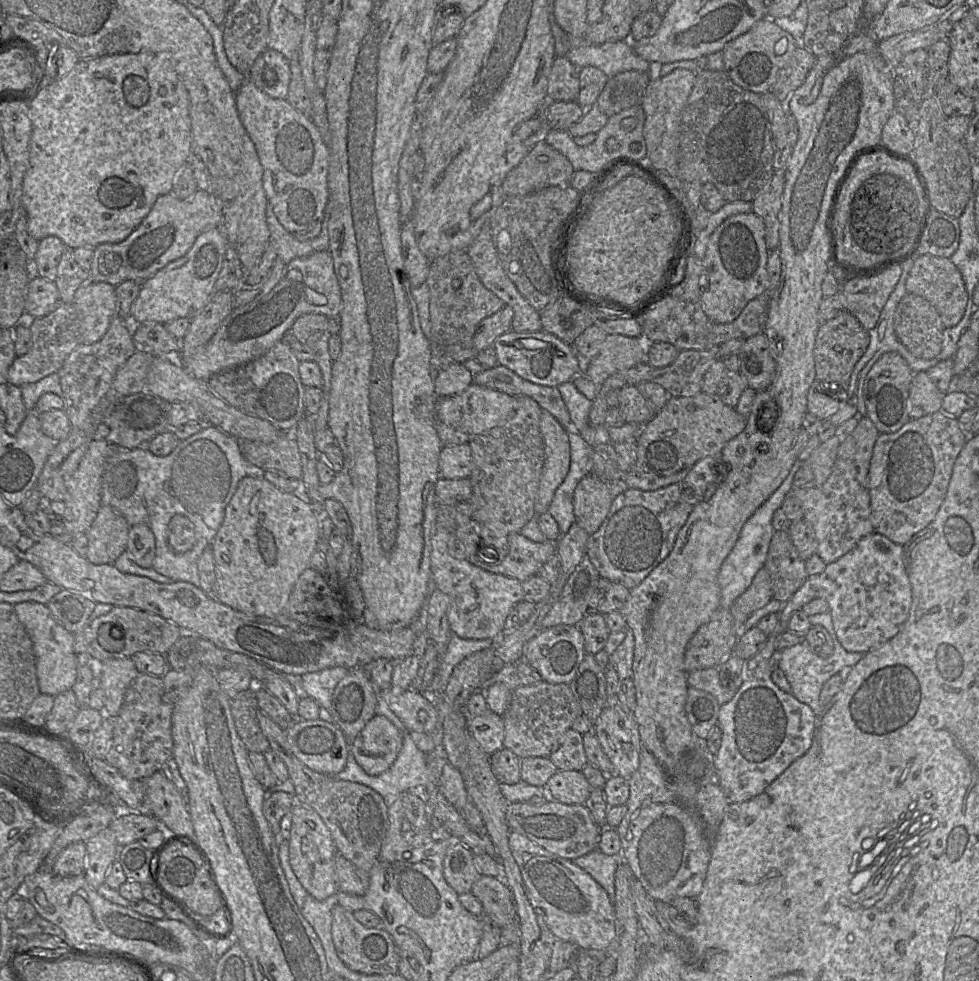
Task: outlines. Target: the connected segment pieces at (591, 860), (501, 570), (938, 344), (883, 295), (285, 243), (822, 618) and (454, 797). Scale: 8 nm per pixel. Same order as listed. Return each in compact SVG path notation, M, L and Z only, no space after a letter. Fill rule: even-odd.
M598 849L573 860L574 864L589 873L607 892L615 906L615 872L623 863L619 856L608 856Z
M511 533L507 535L507 542L508 542L508 554L502 561L499 561L499 560L493 561L492 557L493 557L493 554L496 552L496 550L493 549L493 545L490 545L490 544L488 549L483 549L484 545L482 544L481 547L483 552L480 552L480 555L487 554L490 557L489 560L487 558L481 557L481 559L479 558L477 559L477 561L475 561L470 556L468 556L467 560L473 565L484 569L485 571L495 573L495 574L501 574L510 578L517 579L520 582L524 582L531 576L536 575L539 568L547 561L547 559L556 553L556 541L550 541L548 539L545 540L544 542L533 542L528 538L526 538L525 536L521 535L520 533Z
M906 294L899 302L894 314L894 331L915 357L936 357L942 349L945 329L937 310L926 299Z
M898 264L873 278L848 280L842 287L845 310L855 316L867 331L875 327L900 279L902 265Z
M268 202L266 221L270 232L270 243L273 245L277 257L286 265L295 258L329 250L328 220L323 219L319 235L308 241L299 241L285 230Z
M829 612L808 616L811 626L821 625L829 633L833 642L833 653L827 658L815 655L805 642L800 642L794 646L777 652L777 667L780 668L791 686L792 695L800 702L808 705L813 713L818 717L824 711L824 707L819 702L819 696L823 684L838 673L845 673L849 668L858 663L865 653L848 652L839 642L833 628L832 617Z
M376 687L377 705L375 715L387 717L398 729L404 732L401 750L391 765L391 767L380 775L372 776L367 774L355 761L351 752L349 752L348 760L345 768L337 774L329 774L330 776L343 780L356 782L366 785L378 792L384 799L387 807L389 807L402 793L407 791L420 791L424 797L433 795L433 793L442 793L445 798L456 807L461 813L465 803L468 801L468 794L458 769L452 766L447 758L440 758L436 755L427 755L421 751L412 740L409 732L405 729L400 718L389 708L384 699L382 691ZM437 790L439 791L437 792Z

